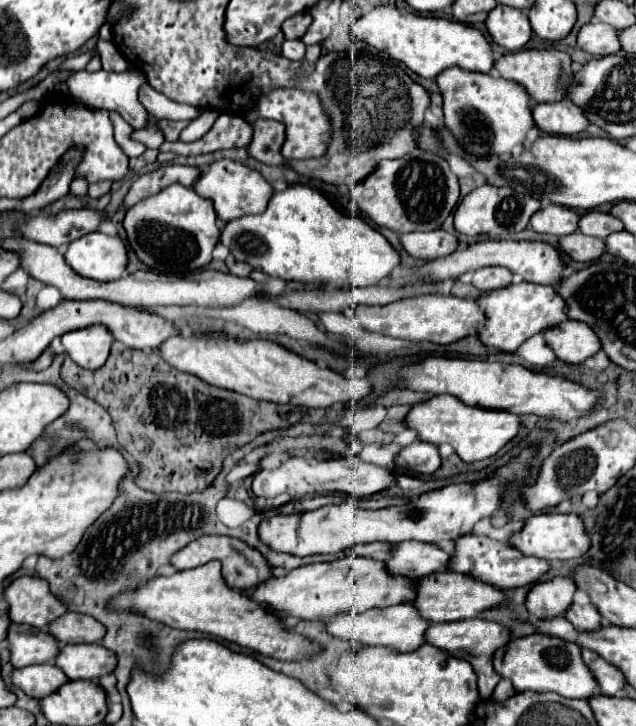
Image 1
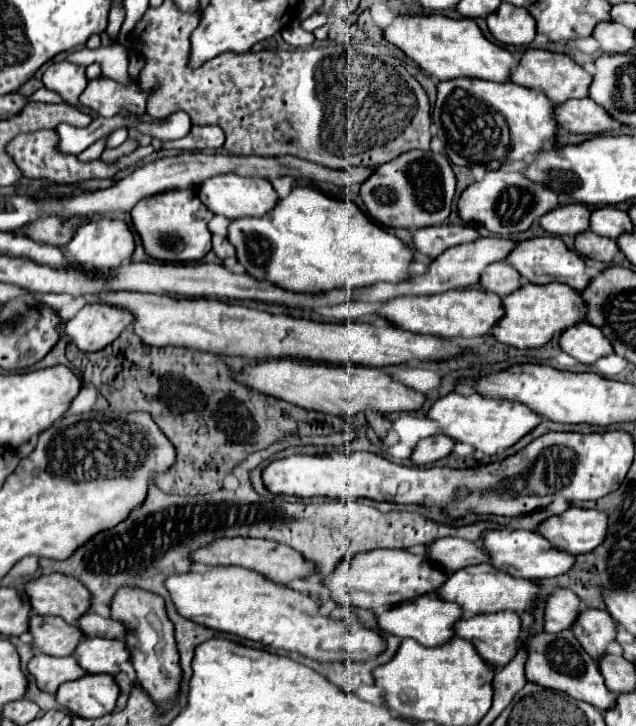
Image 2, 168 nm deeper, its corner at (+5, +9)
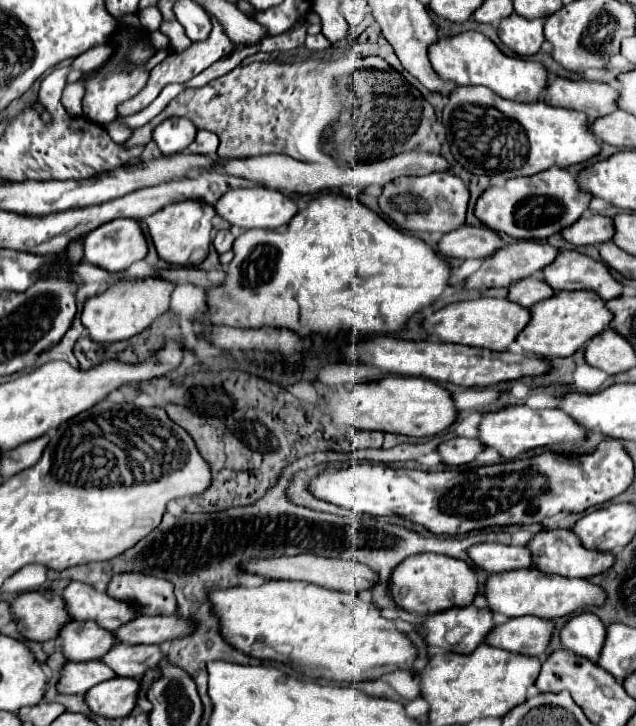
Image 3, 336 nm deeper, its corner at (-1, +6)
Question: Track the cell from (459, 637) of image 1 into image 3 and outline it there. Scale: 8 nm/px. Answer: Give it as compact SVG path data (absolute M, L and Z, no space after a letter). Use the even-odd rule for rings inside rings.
M514 617L494 627L486 635L484 643L512 653L540 657L546 651L552 627L554 627L552 621L540 617Z

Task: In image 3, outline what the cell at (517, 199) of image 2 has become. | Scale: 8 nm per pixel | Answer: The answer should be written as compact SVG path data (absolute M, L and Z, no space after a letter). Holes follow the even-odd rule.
M550 167L548 171L542 171L542 173L536 173L536 175L530 175L530 177L514 177L514 179L508 179L504 185L492 185L488 187L476 201L474 205L474 215L486 225L490 227L492 231L496 233L506 233L514 239L544 239L552 233L558 233L560 229L572 225L576 219L582 217L582 213L588 209L588 203L590 203L590 195L580 191L578 185L576 185L576 179L570 171L566 169L560 169L560 167Z

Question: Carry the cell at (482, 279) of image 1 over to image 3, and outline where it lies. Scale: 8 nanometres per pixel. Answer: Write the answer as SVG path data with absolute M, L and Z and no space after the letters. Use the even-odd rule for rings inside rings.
M530 275L528 279L520 279L520 283L508 287L508 299L526 309L550 295L554 295L554 291L540 279L540 275Z

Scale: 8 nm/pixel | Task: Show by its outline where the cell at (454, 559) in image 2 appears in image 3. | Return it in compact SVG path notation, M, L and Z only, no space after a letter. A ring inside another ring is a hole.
M478 543L468 549L468 557L476 567L486 573L500 573L510 569L532 567L532 559L526 547L500 545L500 543Z

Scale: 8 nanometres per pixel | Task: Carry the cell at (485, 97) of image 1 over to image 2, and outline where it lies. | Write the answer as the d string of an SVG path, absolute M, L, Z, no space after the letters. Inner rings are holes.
M456 78L438 82L438 100L432 112L432 120L438 126L438 138L442 140L448 160L456 166L484 166L486 170L498 170L506 160L530 160L544 150L546 142L556 140L558 124L554 120L554 104L540 90L522 88L518 84L498 84L478 78Z

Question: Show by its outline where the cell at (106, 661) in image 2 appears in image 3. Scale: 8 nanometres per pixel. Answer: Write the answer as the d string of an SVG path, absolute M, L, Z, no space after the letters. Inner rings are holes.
M116 643L100 661L118 677L142 677L166 657L160 645L126 645Z

